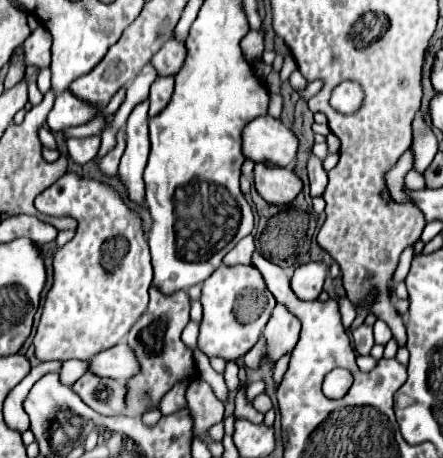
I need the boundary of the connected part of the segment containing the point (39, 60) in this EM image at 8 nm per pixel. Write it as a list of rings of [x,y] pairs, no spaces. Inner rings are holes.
[[[43,25],[33,29],[31,35],[21,43],[21,53],[23,53],[25,66],[49,67],[51,62],[51,45],[51,33]]]

